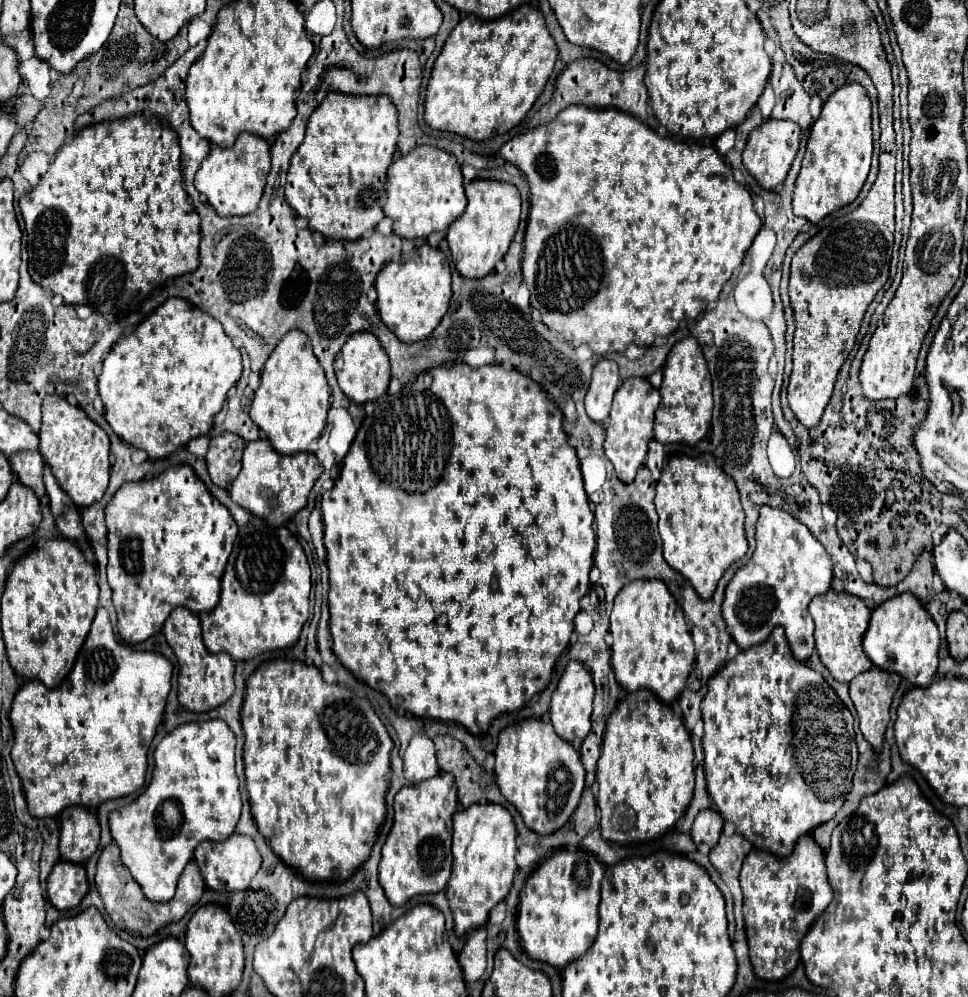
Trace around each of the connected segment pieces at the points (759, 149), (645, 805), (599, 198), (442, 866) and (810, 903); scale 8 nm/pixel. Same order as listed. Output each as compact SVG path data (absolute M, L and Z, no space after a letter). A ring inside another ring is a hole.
M767 119L749 133L747 145L743 151L743 165L759 181L763 189L773 191L785 181L787 171L799 151L799 139L801 139L801 127L797 123L781 121L781 119Z
M639 689L635 693L629 693L625 699L617 703L617 709L609 715L607 729L603 735L601 759L597 763L597 783L599 783L597 805L601 817L599 821L601 835L603 839L613 843L657 839L665 835L689 807L695 787L691 735L683 725L683 719L677 717L669 705L661 703L655 697L655 693L649 693L649 689ZM621 809L629 811L631 821L623 817Z
M571 105L551 123L509 139L501 147L499 155L505 161L517 165L525 173L531 187L531 211L521 263L523 281L531 291L531 307L539 309L541 321L549 329L565 337L565 341L573 343L575 347L587 345L597 355L605 355L609 351L623 353L627 351L629 345L649 347L657 339L671 335L681 321L697 319L703 311L715 305L725 283L731 279L735 269L741 267L745 251L749 249L757 231L763 225L761 217L755 211L751 193L745 189L745 185L735 181L733 169L729 167L729 163L725 163L725 159L717 153L713 145L675 143L671 139L659 137L643 121L637 121L627 113L621 113L619 109L587 109L583 105Z
M441 771L417 785L403 787L393 801L393 827L381 851L379 881L391 905L403 905L415 895L439 893L451 875L451 815L457 811L455 779Z
M811 835L799 837L789 857L773 857L761 849L753 849L745 857L739 881L745 897L743 913L749 955L757 977L773 981L797 967L801 937L833 899L823 857L823 849Z

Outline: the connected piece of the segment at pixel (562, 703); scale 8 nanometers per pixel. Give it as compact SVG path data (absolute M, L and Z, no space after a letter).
M569 661L565 673L559 679L559 685L553 693L551 699L551 723L557 731L559 737L563 737L569 743L579 743L587 737L587 733L591 731L591 711L593 711L593 697L595 697L595 685L593 685L593 677L591 671L579 663L579 661Z

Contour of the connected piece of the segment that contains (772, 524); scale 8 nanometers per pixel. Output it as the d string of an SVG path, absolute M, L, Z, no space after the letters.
M775 507L761 509L755 535L757 549L751 561L737 569L725 589L723 619L727 629L739 649L749 649L765 641L775 627L783 627L797 661L807 661L815 649L815 625L807 613L807 605L815 595L831 589L831 557L803 523Z

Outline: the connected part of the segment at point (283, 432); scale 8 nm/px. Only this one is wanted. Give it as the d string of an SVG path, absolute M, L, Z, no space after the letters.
M293 329L289 331L269 355L263 371L261 385L255 391L249 415L251 419L265 431L267 439L273 443L277 453L297 453L309 451L313 439L317 439L327 423L327 411L331 389L325 379L325 371L321 369L309 337Z

